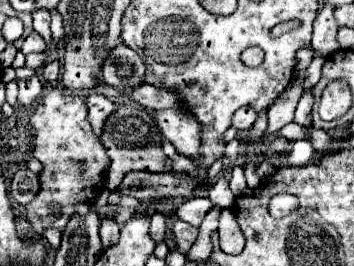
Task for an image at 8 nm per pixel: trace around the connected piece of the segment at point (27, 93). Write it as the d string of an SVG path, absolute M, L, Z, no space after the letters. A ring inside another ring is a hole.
M32 76L28 80L18 80L18 102L22 102L24 106L30 106L34 100L38 100L40 94L42 94L42 84L38 76Z

